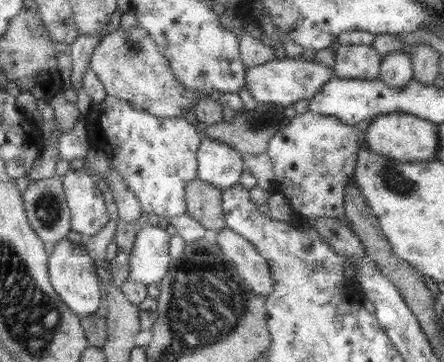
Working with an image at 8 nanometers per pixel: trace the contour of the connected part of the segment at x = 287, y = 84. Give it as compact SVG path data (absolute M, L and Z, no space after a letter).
M281 55L280 58L264 65L248 68L246 88L258 104L272 103L289 107L300 100L312 100L312 97L318 94L332 78L331 68L315 61L308 62L303 56L287 58Z

